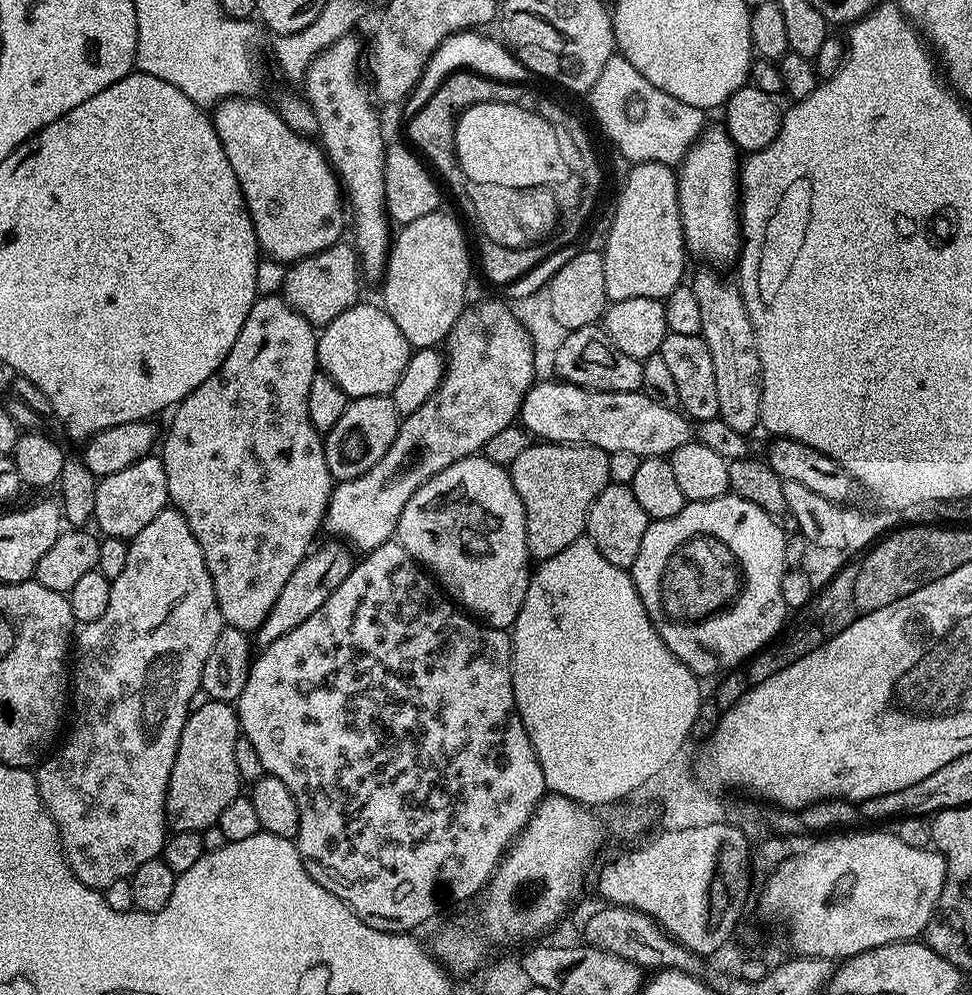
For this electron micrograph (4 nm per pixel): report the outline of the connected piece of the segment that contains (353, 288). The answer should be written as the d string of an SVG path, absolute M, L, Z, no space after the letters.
M341 242L291 265L284 273L282 295L295 312L302 314L302 318L314 326L323 326L334 322L338 314L358 303L361 299L360 280L360 257L351 243Z

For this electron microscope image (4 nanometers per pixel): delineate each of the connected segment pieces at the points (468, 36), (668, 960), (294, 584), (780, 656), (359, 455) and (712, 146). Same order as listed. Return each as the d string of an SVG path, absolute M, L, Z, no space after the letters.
M478 30L467 32L456 32L450 38L444 39L439 44L438 50L430 58L423 70L422 78L413 88L407 100L403 103L404 118L411 119L414 114L422 110L426 104L437 93L442 86L442 82L456 71L472 71L479 76L488 77L496 81L510 81L512 83L524 84L527 79L531 79L532 73L501 41L497 42L492 38L486 38L485 33Z
M604 906L584 924L584 936L593 948L601 948L604 952L618 954L630 962L634 962L642 970L667 970L673 968L691 976L703 977L705 961L694 954L686 946L682 946L676 938L662 927L657 920L636 908L618 908Z
M335 538L327 542L329 544L322 545L320 549L317 547L309 551L298 570L290 574L286 586L282 586L282 594L278 594L278 602L274 602L274 610L270 610L264 625L254 633L257 645L266 646L282 638L282 634L290 634L294 626L302 626L302 622L306 622L306 618L310 618L310 614L314 614L314 610L318 610L318 606L322 606L322 602L326 602L326 598L330 598L330 594L334 594L334 590L338 590L342 582L346 582L346 574L350 574L354 563L353 549Z
M845 563L840 572L828 584L821 587L807 605L791 617L790 623L777 635L771 645L772 654L774 654L774 668L786 670L786 666L790 666L792 660L810 654L810 650L814 650L830 638L842 634L842 630L846 630L846 626L850 626L856 621L858 613L854 606L854 582L858 582L859 569L859 563Z
M391 395L358 396L349 399L346 410L338 422L323 437L324 457L333 481L353 480L370 470L390 450L400 429L401 415Z
M723 126L705 127L692 146L692 151L680 161L676 172L678 186L678 206L682 214L682 230L687 251L700 260L709 260L709 265L737 263L742 237L740 234L740 181L738 173L742 167L741 157L734 141L728 137Z

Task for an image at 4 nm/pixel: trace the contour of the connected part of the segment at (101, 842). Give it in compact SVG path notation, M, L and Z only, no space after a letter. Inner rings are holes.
M171 506L162 509L158 514L158 518L154 518L154 522L148 523L143 530L138 530L138 534L134 539L128 541L128 553L126 554L126 567L123 568L122 574L118 574L118 578L112 581L112 589L110 590L110 606L106 606L106 614L102 614L102 618L98 618L98 622L90 622L83 625L75 633L74 636L74 663L70 668L70 724L72 720L72 729L63 737L62 743L51 754L45 755L35 769L36 785L38 786L38 794L42 798L42 802L46 806L46 810L50 814L50 818L56 823L56 829L60 835L60 841L64 847L64 856L68 859L68 864L72 868L72 873L78 877L82 883L97 890L103 890L110 887L113 882L119 880L127 880L134 874L134 870L138 870L138 866L142 866L142 862L150 862L157 859L163 853L164 841L169 835L168 819L164 811L166 810L168 783L170 782L171 771L174 770L174 760L178 754L179 742L182 738L182 726L188 721L188 707L190 706L190 698L194 692L200 690L200 679L202 678L202 666L206 666L206 657L210 654L210 649L214 646L214 641L218 639L220 631L226 627L222 614L218 610L218 598L214 594L214 582L210 578L210 570L206 570L206 558L202 558L202 546L198 546L198 538L194 538L194 534L190 530L190 526L186 522L186 518L176 508Z

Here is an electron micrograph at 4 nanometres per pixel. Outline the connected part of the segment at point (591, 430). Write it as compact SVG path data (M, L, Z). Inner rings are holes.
M559 378L541 379L532 385L520 407L519 423L527 428L533 437L544 442L574 444L589 448L601 448L603 452L630 450L639 456L667 457L678 446L689 443L694 436L694 428L683 411L658 406L658 402L646 398L643 390L638 392L599 392L582 386L574 386Z

